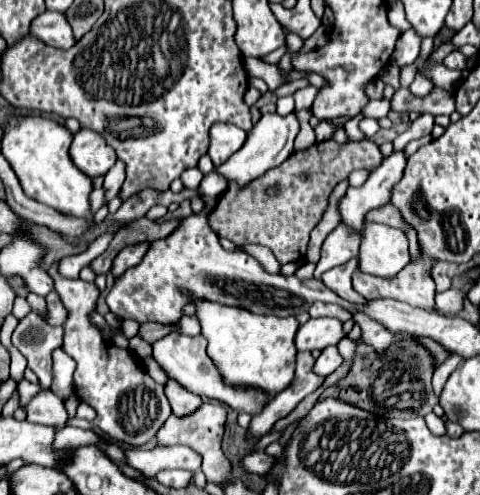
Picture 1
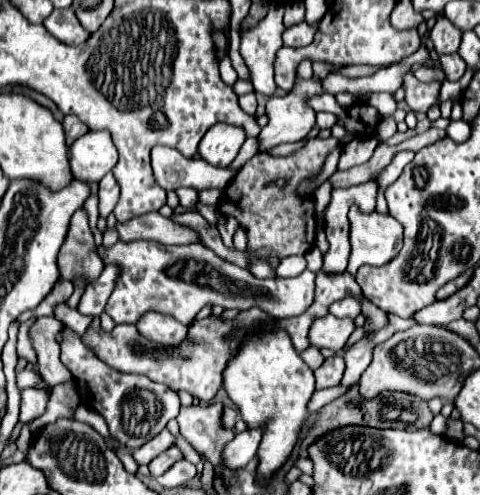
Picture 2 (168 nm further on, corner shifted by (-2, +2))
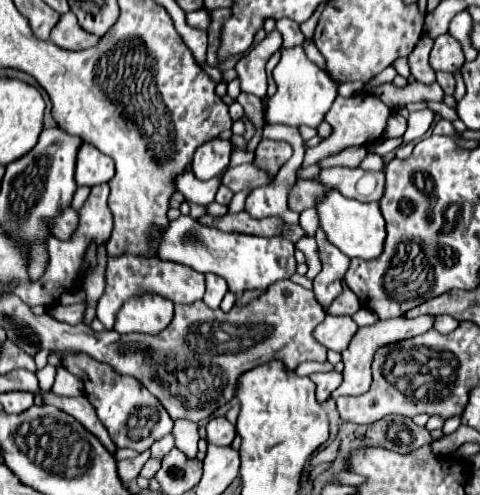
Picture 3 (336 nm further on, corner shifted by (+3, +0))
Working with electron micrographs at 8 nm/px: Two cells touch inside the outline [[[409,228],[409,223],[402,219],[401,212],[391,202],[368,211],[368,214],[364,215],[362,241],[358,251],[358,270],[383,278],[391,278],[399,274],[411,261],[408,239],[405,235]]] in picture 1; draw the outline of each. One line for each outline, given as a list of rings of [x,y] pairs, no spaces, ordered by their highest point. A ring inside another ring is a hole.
[[[387,202],[386,205],[377,209],[372,209],[372,211],[368,211],[368,214],[364,215],[364,223],[370,222],[396,227],[404,232],[410,228],[409,223],[405,222],[405,219],[402,219],[401,212],[391,202]]]
[[[364,223],[358,251],[358,270],[383,278],[399,274],[411,261],[405,234],[401,229],[389,225]]]

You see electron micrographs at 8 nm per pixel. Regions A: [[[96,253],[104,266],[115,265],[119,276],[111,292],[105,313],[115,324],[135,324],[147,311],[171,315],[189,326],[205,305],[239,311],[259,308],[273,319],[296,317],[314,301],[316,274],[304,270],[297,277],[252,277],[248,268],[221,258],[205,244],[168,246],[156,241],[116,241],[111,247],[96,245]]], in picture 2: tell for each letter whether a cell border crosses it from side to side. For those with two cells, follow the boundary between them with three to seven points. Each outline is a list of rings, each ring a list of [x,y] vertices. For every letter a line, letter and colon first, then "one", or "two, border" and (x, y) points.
A: one

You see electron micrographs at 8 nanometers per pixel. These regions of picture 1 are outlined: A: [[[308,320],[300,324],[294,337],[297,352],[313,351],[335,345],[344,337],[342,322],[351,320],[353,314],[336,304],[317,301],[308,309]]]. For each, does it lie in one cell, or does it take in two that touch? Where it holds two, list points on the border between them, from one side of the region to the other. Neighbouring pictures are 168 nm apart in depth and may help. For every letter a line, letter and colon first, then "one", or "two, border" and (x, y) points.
A: two, border (309, 317), (330, 316), (337, 318), (341, 322)

